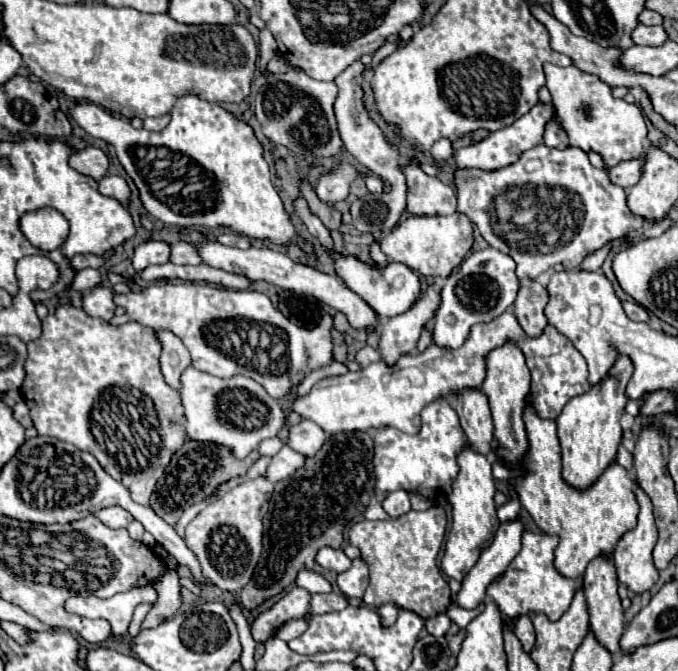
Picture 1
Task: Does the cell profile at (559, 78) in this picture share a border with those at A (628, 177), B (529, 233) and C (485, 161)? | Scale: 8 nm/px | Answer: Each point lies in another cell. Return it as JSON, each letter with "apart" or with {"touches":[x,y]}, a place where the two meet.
{"A":{"touches":[623,161]},"B":{"touches":[579,148]},"C":{"touches":[554,109]}}

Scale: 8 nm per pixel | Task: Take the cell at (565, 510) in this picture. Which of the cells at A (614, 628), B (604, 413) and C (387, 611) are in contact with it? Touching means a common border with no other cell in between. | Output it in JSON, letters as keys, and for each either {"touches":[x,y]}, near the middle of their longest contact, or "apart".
{"A":{"touches":[591,561]},"B":{"touches":[561,464]},"C":"apart"}

